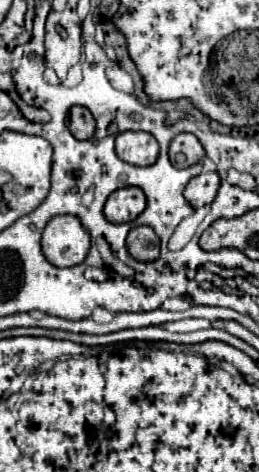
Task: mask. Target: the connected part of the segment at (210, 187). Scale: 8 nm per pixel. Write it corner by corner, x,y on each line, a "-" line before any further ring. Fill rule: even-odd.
206,172
206,174
194,176
194,178
186,184
184,196
186,196
186,200
188,200
194,208
200,208
200,206
210,204
210,202
216,198
218,188
220,188
220,176
218,176
218,172

